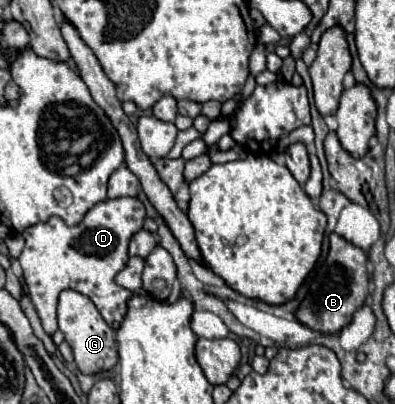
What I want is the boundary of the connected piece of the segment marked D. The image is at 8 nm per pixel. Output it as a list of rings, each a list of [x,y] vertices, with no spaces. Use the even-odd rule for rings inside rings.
[[[117,197],[97,203],[79,225],[69,227],[63,219],[51,217],[23,231],[25,249],[19,255],[29,299],[35,305],[45,333],[57,331],[57,297],[63,289],[75,289],[87,295],[107,325],[117,329],[127,311],[131,291],[115,285],[115,275],[127,265],[129,239],[143,227],[145,205],[137,197]]]

